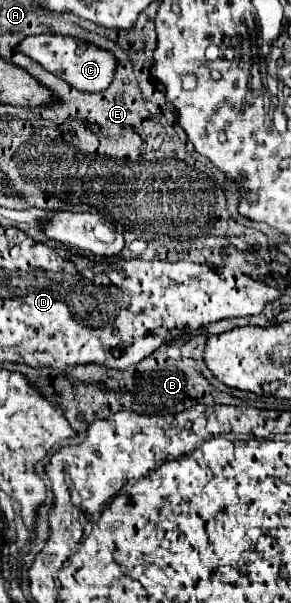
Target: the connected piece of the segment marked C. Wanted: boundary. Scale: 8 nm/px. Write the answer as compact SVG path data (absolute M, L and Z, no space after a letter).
M44 33L44 35L26 37L18 49L30 59L34 59L36 63L40 63L44 69L48 69L50 73L54 73L56 77L68 81L78 91L96 91L96 93L104 91L112 83L114 71L118 67L118 61L110 51L100 49L96 45L86 43L84 39L70 37L70 35L64 37L58 33Z

